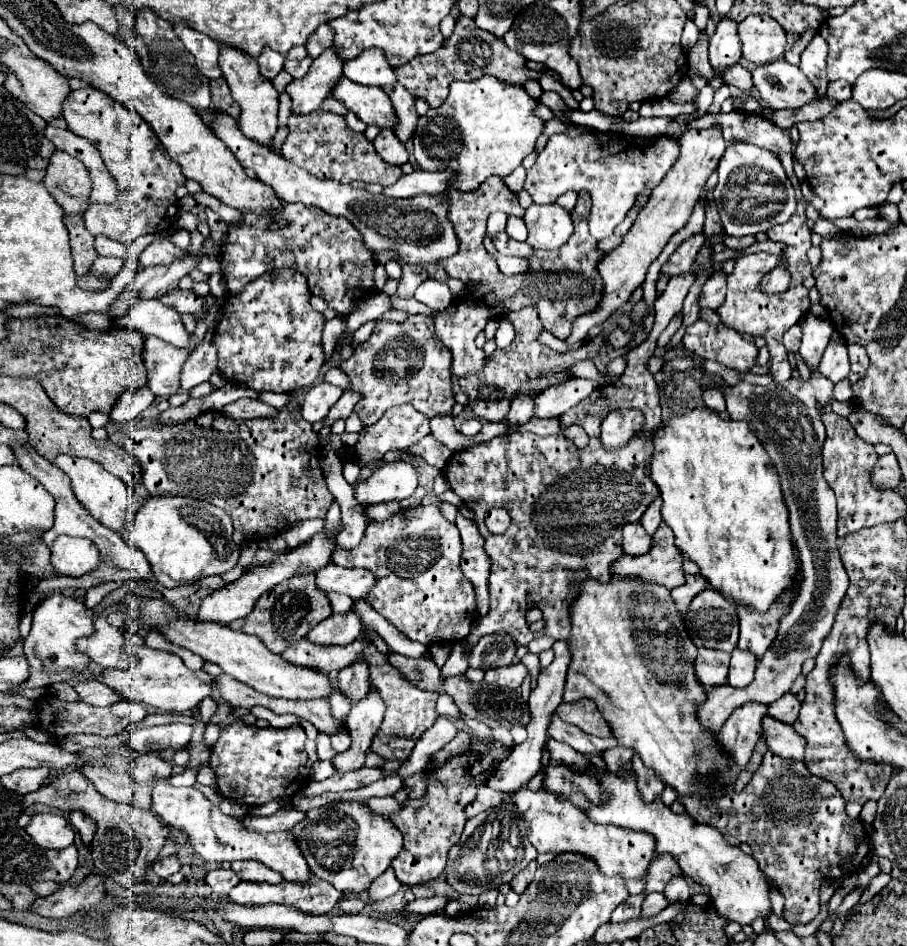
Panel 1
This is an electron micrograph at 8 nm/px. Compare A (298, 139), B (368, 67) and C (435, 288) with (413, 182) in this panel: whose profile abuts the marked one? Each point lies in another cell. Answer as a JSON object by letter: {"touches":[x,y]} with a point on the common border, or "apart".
{"A":{"touches":[393,183]},"B":"apart","C":"apart"}

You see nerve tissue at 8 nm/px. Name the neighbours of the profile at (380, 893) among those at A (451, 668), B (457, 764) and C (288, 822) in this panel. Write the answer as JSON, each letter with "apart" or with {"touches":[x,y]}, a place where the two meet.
{"A":"apart","B":{"touches":[395,875]},"C":"apart"}

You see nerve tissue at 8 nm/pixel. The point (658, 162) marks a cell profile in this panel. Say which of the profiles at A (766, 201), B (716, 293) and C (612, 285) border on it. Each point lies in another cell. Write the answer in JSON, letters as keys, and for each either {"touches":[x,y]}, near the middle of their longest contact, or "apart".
{"A":"apart","B":"apart","C":{"touches":[670,167]}}

